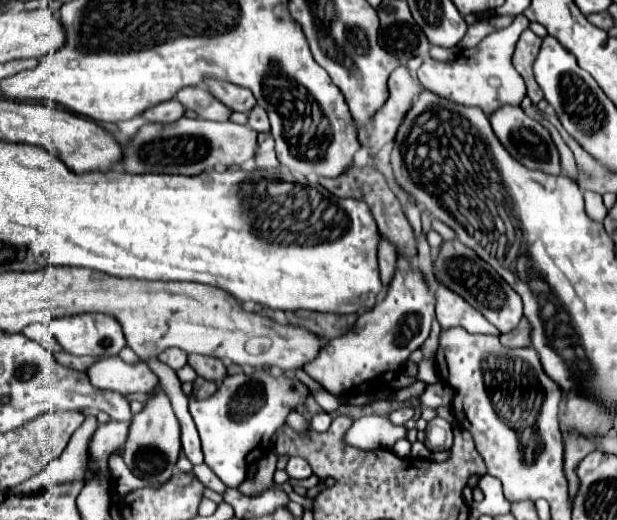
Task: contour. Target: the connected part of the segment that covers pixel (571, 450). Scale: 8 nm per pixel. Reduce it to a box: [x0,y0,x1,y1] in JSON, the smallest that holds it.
[565,432,595,504]

